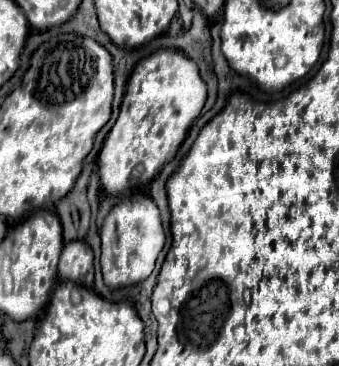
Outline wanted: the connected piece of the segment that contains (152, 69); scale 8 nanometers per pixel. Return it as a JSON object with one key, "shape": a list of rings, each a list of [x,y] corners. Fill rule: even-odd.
{"shape":[[[163,48],[153,52],[151,56],[143,58],[129,82],[127,82],[127,92],[121,104],[121,114],[115,122],[115,126],[111,128],[111,132],[105,138],[105,144],[99,152],[99,176],[101,176],[101,186],[107,194],[121,194],[127,190],[133,190],[149,180],[153,180],[161,166],[165,162],[169,162],[177,148],[181,146],[181,142],[187,136],[189,126],[193,124],[193,120],[199,116],[203,104],[207,98],[207,86],[199,76],[199,70],[195,66],[195,62],[191,58],[187,58],[183,52],[173,50],[173,48]]]}

